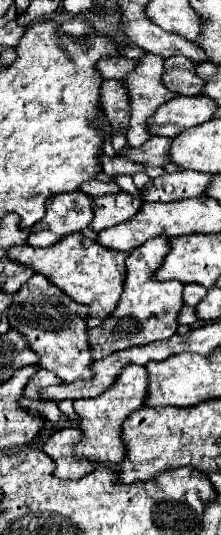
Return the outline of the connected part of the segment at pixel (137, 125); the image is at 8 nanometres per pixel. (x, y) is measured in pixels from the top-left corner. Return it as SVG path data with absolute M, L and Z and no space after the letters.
M147 54L139 60L139 66L125 78L127 90L131 94L131 126L127 130L127 142L133 148L143 146L149 138L149 118L167 100L177 98L163 84L163 58Z

